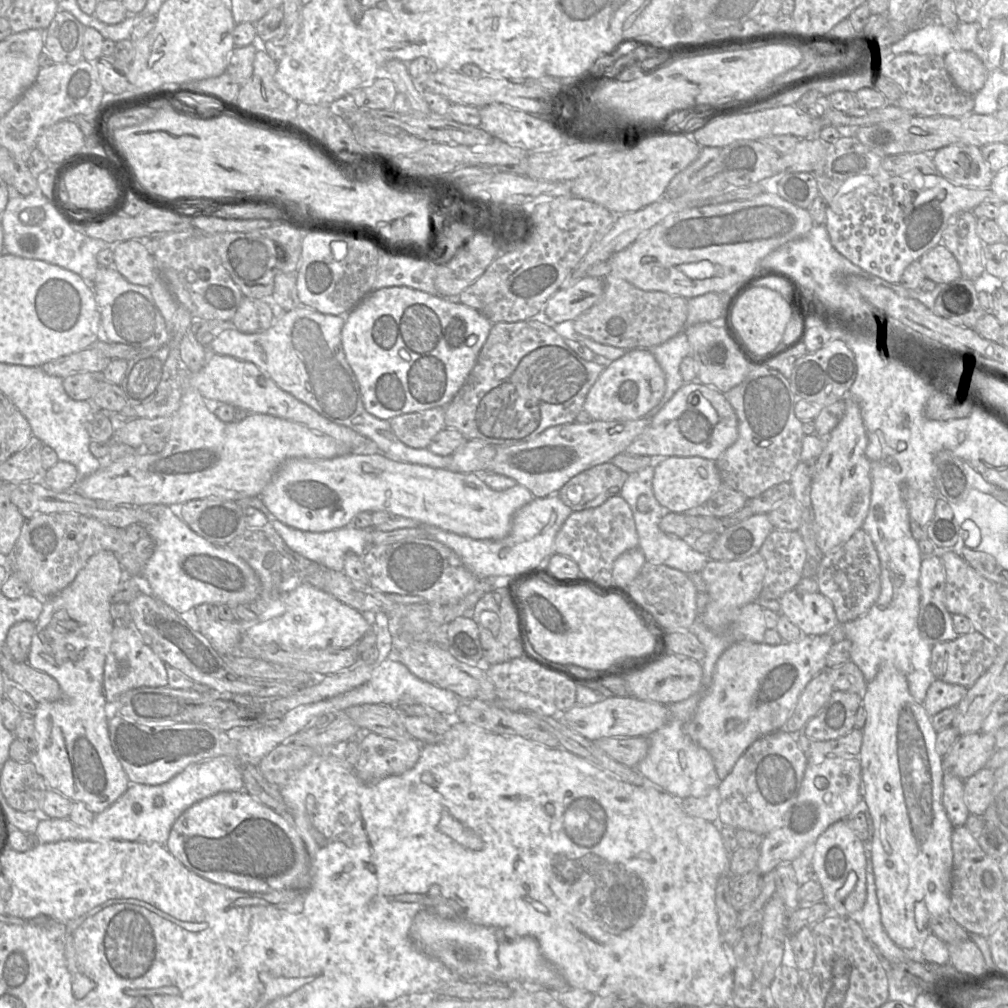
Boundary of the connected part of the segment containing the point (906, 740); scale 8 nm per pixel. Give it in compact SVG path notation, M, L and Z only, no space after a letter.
M883 664L876 677L867 683L862 694L862 706L866 712L866 720L862 729L862 745L858 758L861 764L863 799L868 806L874 827L873 835L871 836L871 859L875 877L876 894L881 914L881 923L890 939L901 949L921 949L921 944L928 935L931 934L934 920L942 915L948 914L953 869L951 837L954 827L950 822L942 803L944 776L942 767L943 756L940 756L936 751L937 731L935 731L932 726L931 717L926 712L923 704L918 703L910 694L905 675L895 668L893 664Z

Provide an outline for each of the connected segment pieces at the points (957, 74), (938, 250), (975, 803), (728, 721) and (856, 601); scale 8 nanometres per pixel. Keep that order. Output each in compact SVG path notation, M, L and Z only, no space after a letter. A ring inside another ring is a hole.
M962 50L950 51L943 58L948 74L960 90L975 95L982 89L988 70L975 54Z
M942 243L924 253L919 261L926 278L937 284L948 284L962 278L958 261Z
M983 768L965 780L964 801L970 814L983 816L990 801L994 784L994 770Z
M830 634L803 635L797 641L779 645L737 641L722 653L716 662L711 685L685 726L685 733L691 740L710 753L720 780L729 774L738 758L754 741L783 728L806 685L826 669L827 655L833 644Z
M858 529L841 547L825 554L819 563L818 591L833 604L837 620L844 624L865 614L880 594L881 564L870 536Z

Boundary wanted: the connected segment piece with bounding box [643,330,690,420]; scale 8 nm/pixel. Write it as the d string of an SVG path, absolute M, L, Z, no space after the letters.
M685 330L653 348L643 348L651 351L665 374L666 389L660 402L652 408L645 418L651 420L670 400L674 393L684 384L680 374L680 363L690 355L690 344Z

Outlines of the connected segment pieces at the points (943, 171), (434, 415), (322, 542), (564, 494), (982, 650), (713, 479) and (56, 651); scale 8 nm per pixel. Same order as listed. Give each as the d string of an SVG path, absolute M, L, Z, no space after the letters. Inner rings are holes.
M951 144L931 155L939 174L953 185L990 188L995 173L979 147Z
M445 407L402 414L389 420L397 438L412 448L427 448L445 425Z
M273 516L271 523L284 543L294 552L331 570L342 572L344 560L348 552L362 557L372 546L370 528L355 528L352 525L325 532L303 531L288 526Z
M611 462L596 465L572 477L558 492L562 502L573 512L596 508L609 498L620 495L620 491L629 474Z
M972 630L967 634L959 635L954 640L933 645L930 669L935 679L969 689L991 667L997 653L998 647L992 641L981 633Z
M669 456L655 460L653 492L665 511L699 511L721 487L722 479L715 461L698 457Z
M100 551L89 558L73 582L60 593L43 599L44 607L36 622L27 662L35 669L46 672L60 685L62 698L38 702L33 715L36 728L37 749L32 760L45 779L49 789L82 802L94 814L99 814L117 801L127 790L130 781L117 758L108 730L112 705L104 694L104 666L115 627L110 614L119 583L125 578L124 569L110 551Z

